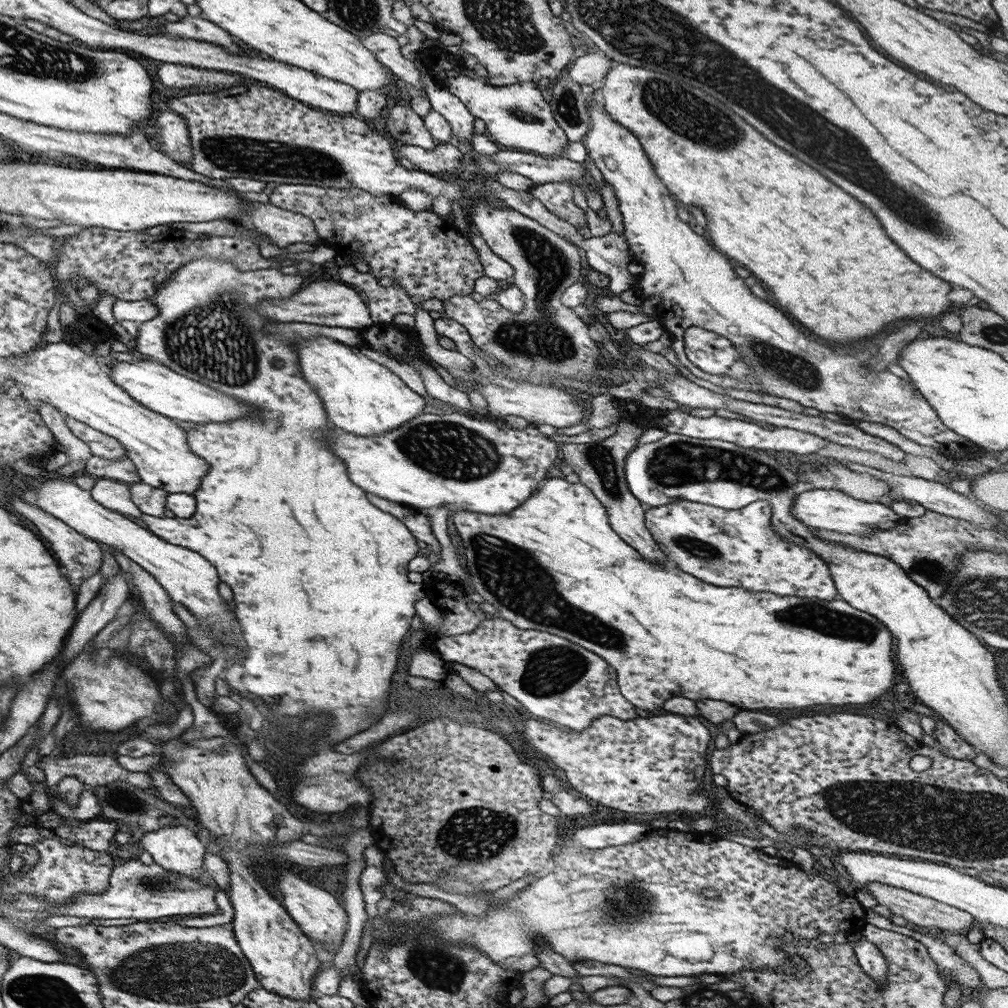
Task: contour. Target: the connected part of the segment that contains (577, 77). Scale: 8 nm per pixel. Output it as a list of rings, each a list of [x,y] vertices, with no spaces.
[[[595,49],[573,59],[568,66],[567,75],[588,91],[601,82],[605,73],[610,69],[611,61]]]

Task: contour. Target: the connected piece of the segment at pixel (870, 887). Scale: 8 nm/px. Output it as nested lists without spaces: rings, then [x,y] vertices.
[[[879,882],[865,883],[865,887],[861,887],[861,890],[865,890],[865,892],[869,891],[872,898],[875,898],[875,902],[877,902],[879,906],[885,906],[885,908],[891,912],[891,915],[905,918],[910,927],[924,928],[933,931],[936,929],[939,931],[943,929],[943,931],[949,930],[953,932],[953,934],[966,935],[967,930],[976,924],[971,914],[967,914],[967,912],[963,912],[962,910],[953,908],[953,906],[943,904],[942,902],[937,902],[932,898],[909,892],[909,890],[885,885]]]

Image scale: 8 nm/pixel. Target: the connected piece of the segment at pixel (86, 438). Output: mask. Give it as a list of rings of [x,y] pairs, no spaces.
[[[65,417],[64,421],[71,434],[82,440],[89,447],[91,455],[98,456],[101,459],[113,460],[126,455],[123,446],[114,438],[101,434],[101,432],[93,430],[90,426],[73,420],[73,418]]]

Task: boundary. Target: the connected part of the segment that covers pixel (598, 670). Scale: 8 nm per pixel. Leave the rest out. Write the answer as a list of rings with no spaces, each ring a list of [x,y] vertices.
[[[491,616],[481,620],[469,634],[441,636],[433,645],[441,660],[474,668],[515,698],[529,714],[571,731],[586,730],[597,716],[637,718],[634,706],[621,696],[611,666],[597,654],[554,634],[521,630],[505,619]]]

